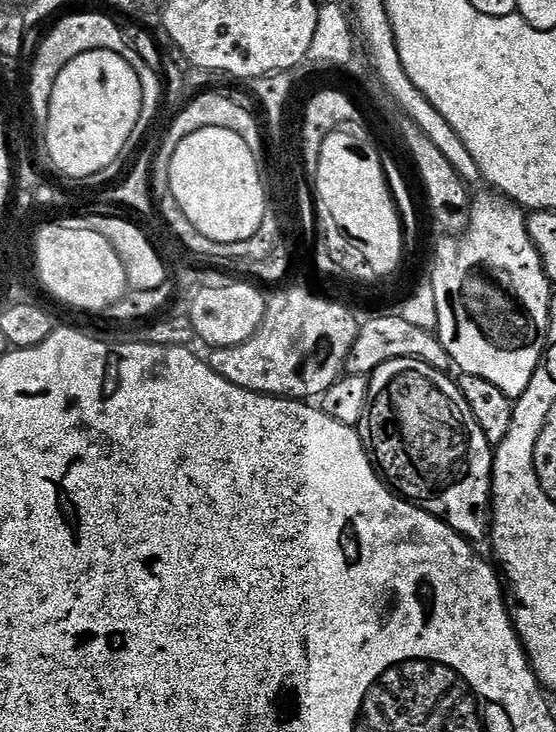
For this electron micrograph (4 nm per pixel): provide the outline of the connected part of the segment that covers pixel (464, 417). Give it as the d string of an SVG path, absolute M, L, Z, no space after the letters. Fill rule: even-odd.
M394 358L390 362L382 362L372 371L368 377L368 405L364 411L364 421L358 425L360 438L364 447L368 449L377 469L382 473L383 479L393 492L399 494L403 499L413 503L416 507L426 510L431 516L441 517L445 524L450 525L459 536L463 536L469 542L476 540L487 541L490 536L490 521L492 519L492 457L494 455L493 445L486 442L486 434L474 422L474 414L470 414L470 406L466 406L466 398L462 398L462 390L459 383L446 372L434 370L434 366L426 366L426 362L418 362L410 358Z

